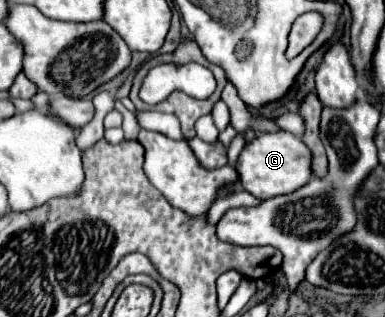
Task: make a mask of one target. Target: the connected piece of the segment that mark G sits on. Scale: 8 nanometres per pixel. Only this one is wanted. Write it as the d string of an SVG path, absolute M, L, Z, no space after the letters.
M279 130L279 132L267 132L255 140L251 140L243 152L239 154L237 160L237 172L239 172L239 182L241 186L251 192L255 198L265 200L271 196L279 196L279 194L289 194L301 186L305 186L311 176L313 176L313 156L309 154L309 148L305 146L305 142L287 132L287 130Z

